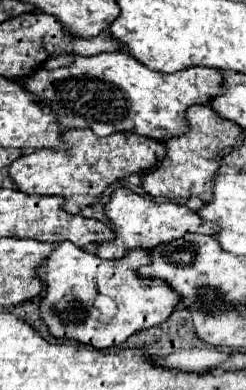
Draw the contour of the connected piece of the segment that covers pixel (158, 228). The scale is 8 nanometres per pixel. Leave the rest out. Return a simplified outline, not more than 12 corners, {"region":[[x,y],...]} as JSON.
{"region":[[126,187],[104,215],[114,239],[94,255],[114,259],[184,233],[214,235],[216,223],[178,203],[158,203]]}

